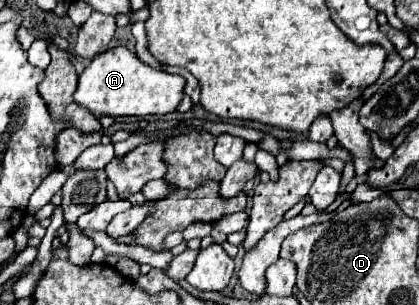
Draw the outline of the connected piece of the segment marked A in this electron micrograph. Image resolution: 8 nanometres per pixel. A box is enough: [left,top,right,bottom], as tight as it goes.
[73,46,185,116]

